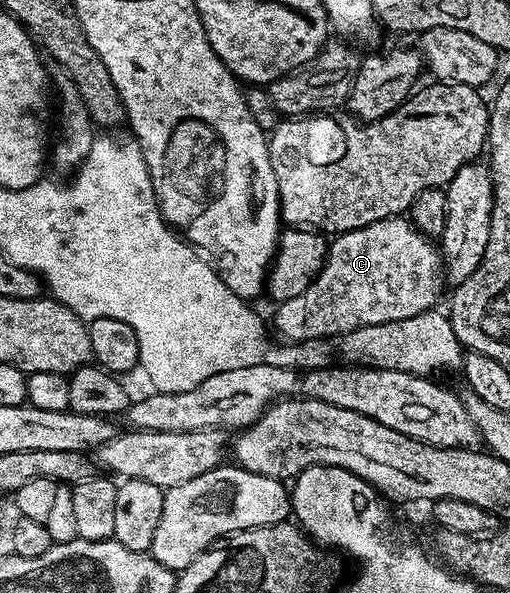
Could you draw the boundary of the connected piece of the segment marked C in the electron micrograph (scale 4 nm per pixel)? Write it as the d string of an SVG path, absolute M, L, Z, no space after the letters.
M409 218L381 219L360 229L343 231L335 239L338 240L329 244L322 271L308 285L308 289L292 300L277 304L274 327L278 330L279 340L286 343L303 343L309 339L333 340L362 326L414 317L418 313L431 310L437 304L434 302L437 301L442 287L444 288L444 268L440 262L440 251L435 244L434 247L430 244L433 243L431 236L418 230Z

